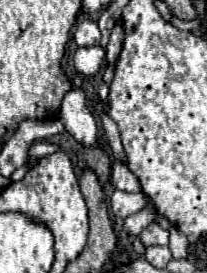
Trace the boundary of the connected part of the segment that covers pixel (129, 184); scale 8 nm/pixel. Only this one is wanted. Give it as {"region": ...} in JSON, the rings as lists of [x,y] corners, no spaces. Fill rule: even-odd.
{"region":[[[114,163],[112,165],[112,179],[110,181],[120,191],[126,191],[126,193],[142,193],[138,179],[134,177],[134,173],[124,163]]]}

